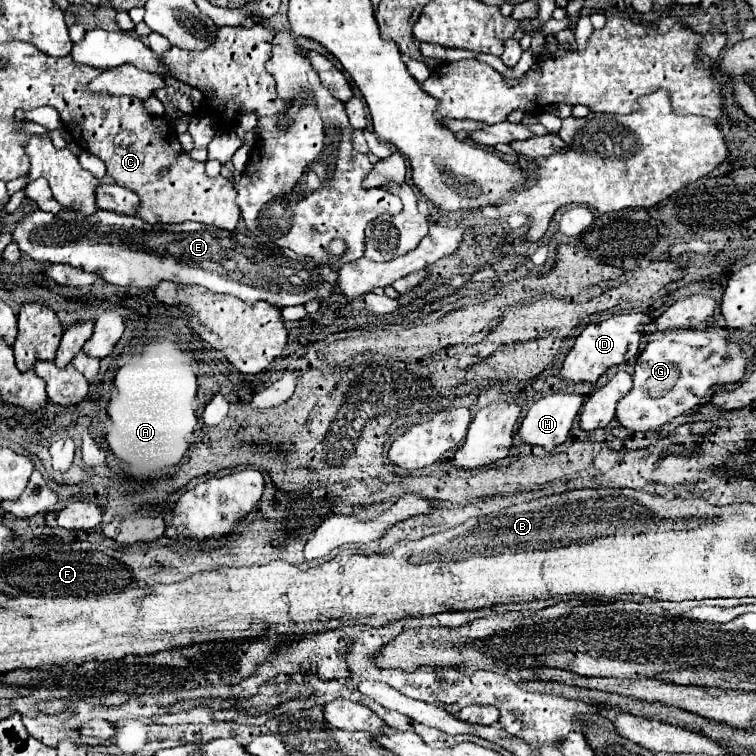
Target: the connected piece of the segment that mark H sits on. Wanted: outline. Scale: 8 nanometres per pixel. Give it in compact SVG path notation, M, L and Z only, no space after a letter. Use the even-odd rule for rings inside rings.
M549 394L535 402L521 422L519 438L529 446L543 446L551 452L569 436L571 424L583 404L583 396Z

